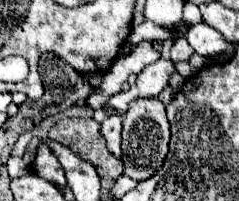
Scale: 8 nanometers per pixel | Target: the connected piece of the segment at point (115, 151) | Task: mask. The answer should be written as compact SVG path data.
M110 115L100 123L100 133L106 139L106 147L114 157L120 157L120 131L122 131L122 117Z

